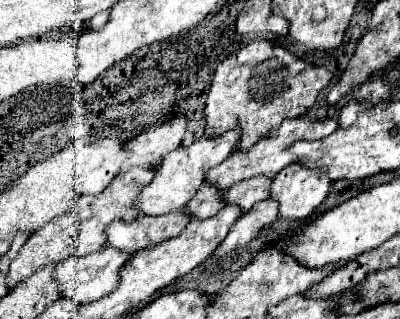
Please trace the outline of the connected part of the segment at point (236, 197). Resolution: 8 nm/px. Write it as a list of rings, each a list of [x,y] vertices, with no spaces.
[[[260,175],[256,179],[246,179],[244,183],[236,183],[222,195],[224,205],[236,205],[242,211],[248,211],[254,203],[268,199],[268,183],[270,179]]]

